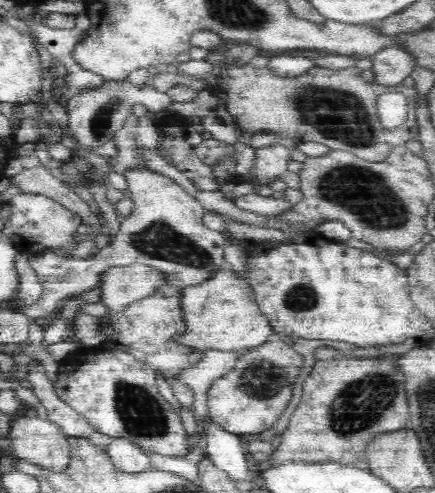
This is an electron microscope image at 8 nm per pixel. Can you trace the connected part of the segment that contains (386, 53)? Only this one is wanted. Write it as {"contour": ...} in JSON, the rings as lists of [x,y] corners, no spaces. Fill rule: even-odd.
{"contour":[[[388,47],[376,52],[371,57],[372,67],[370,70],[374,72],[374,80],[372,86],[390,87],[401,84],[404,78],[411,76],[411,72],[417,68],[416,64],[410,59],[410,55],[402,49],[402,47]]]}

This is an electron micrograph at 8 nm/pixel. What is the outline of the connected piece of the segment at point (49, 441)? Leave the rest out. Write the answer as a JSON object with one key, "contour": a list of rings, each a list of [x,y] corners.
{"contour":[[[18,416],[8,437],[18,459],[53,473],[66,472],[71,464],[66,435],[48,418]]]}

